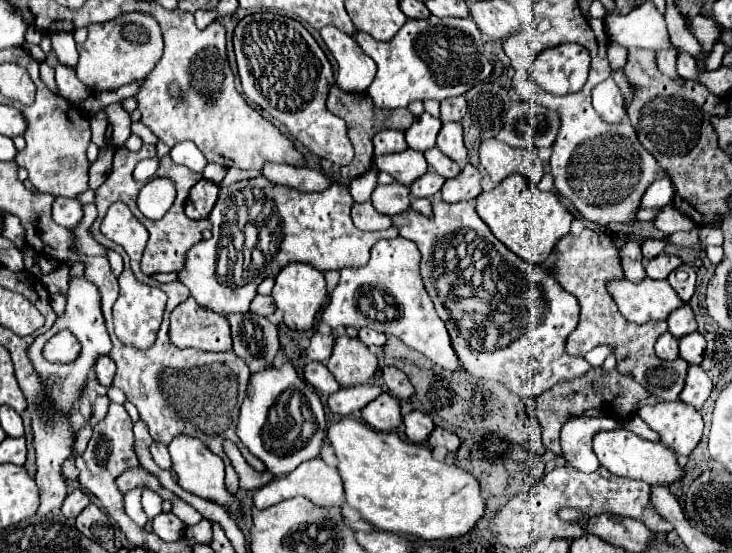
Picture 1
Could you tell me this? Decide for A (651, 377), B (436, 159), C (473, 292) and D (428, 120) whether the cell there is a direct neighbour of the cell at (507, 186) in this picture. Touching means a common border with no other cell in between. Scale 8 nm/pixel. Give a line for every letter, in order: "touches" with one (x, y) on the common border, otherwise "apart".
A: touches (560, 239)
B: apart
C: touches (504, 244)
D: apart

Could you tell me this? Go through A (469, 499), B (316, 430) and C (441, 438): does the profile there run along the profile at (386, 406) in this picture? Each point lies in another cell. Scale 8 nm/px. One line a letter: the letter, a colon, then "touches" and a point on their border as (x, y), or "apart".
A: touches (373, 428)
B: apart
C: apart

